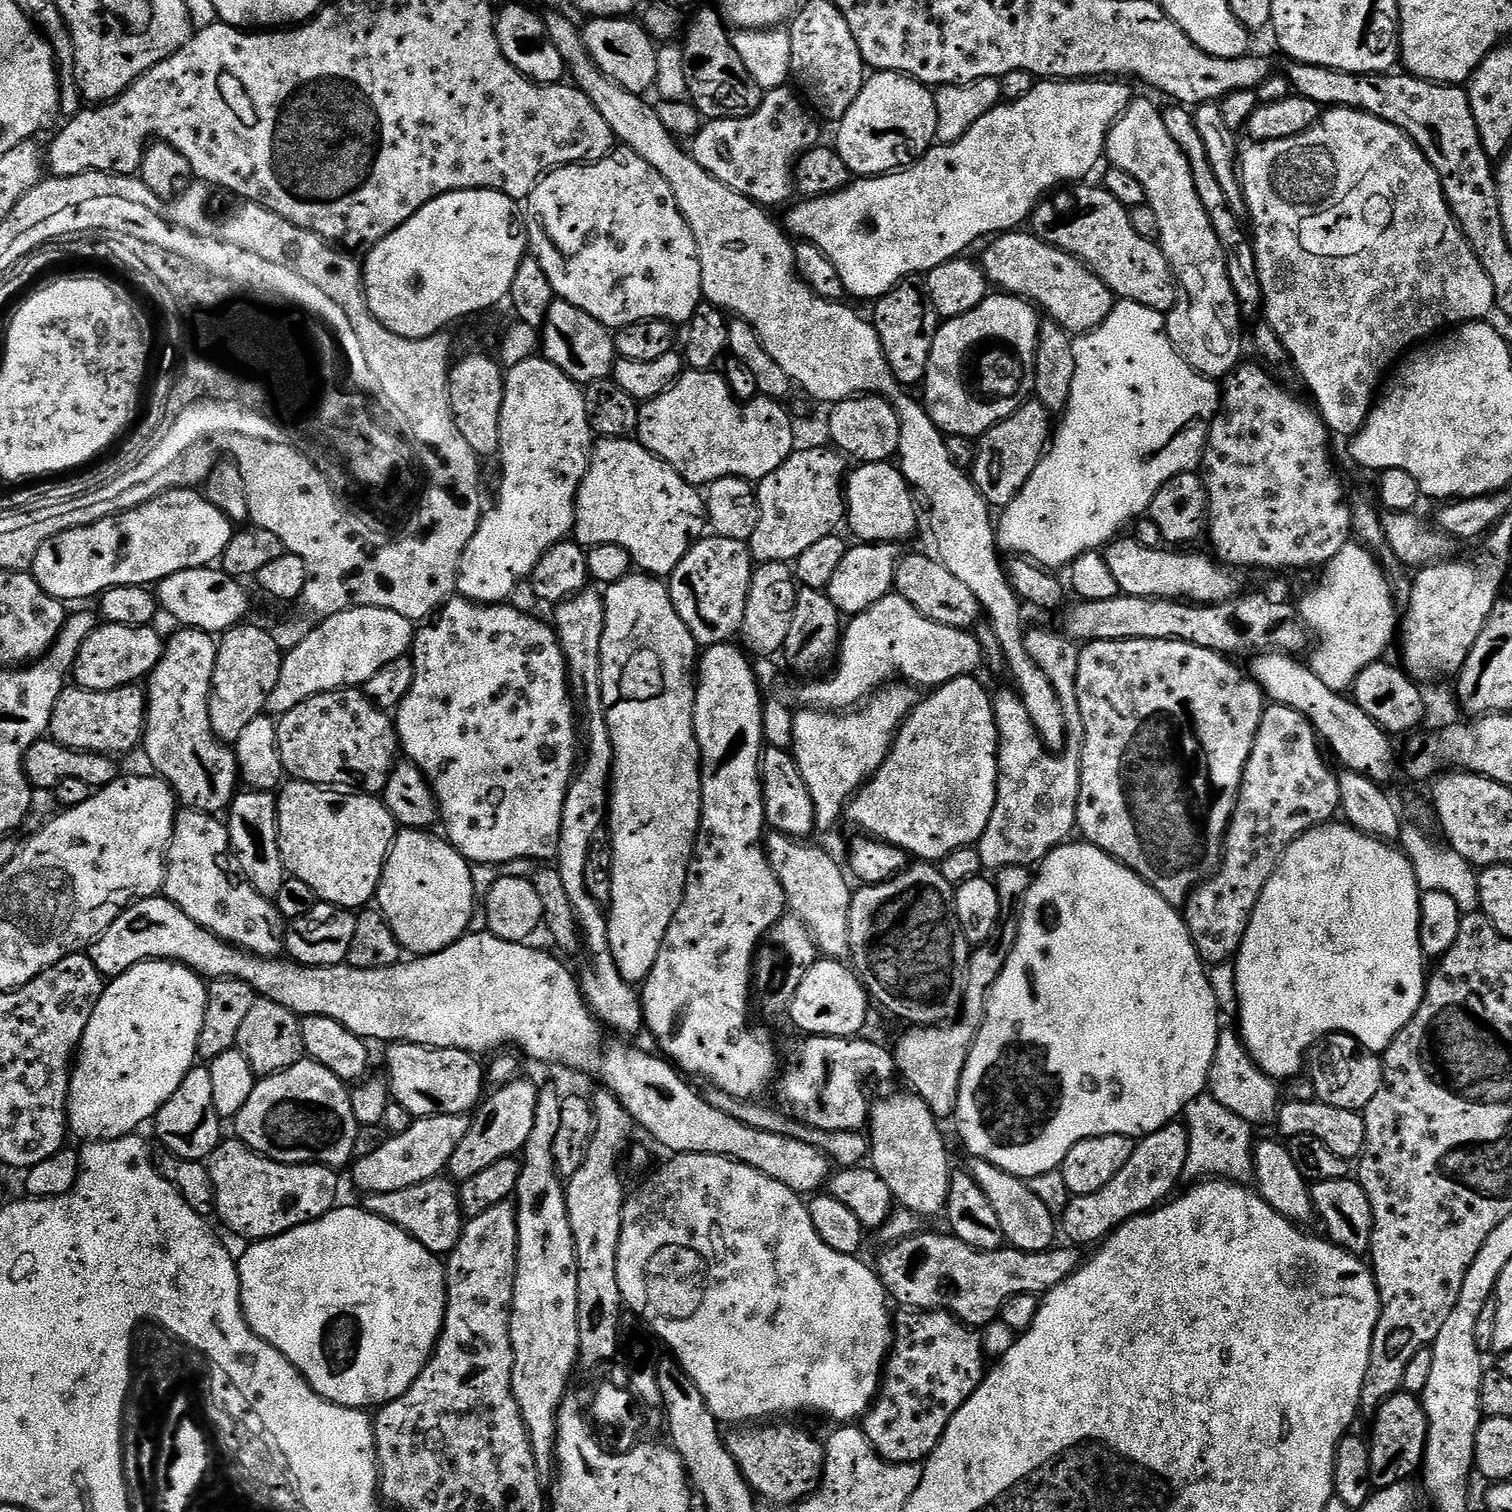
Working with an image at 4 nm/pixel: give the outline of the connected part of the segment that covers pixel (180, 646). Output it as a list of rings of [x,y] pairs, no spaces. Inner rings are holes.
[[[181,627],[176,631],[180,632],[167,637],[164,657],[146,680],[148,717],[142,752],[152,763],[151,771],[171,786],[184,808],[220,814],[235,798],[241,775],[235,751],[219,740],[210,726],[208,699],[212,693],[217,641],[199,628]]]

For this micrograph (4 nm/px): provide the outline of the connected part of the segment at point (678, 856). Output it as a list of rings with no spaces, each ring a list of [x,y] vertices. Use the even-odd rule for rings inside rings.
[[[633,574],[607,585],[603,593],[606,626],[602,634],[602,702],[604,703],[604,721],[610,730],[610,742],[614,746],[612,783],[606,821],[614,858],[614,886],[608,918],[608,937],[612,957],[618,966],[618,974],[622,974],[627,984],[640,986],[650,974],[650,970],[654,970],[658,950],[662,950],[662,938],[666,938],[666,930],[670,930],[670,922],[674,922],[674,914],[684,900],[684,887],[688,881],[688,863],[692,861],[692,854],[696,847],[696,831],[700,828],[700,747],[694,730],[697,686],[694,673],[698,668],[698,645],[696,639],[690,634],[686,622],[682,622],[678,610],[674,610],[674,602],[668,593],[667,583],[661,582],[657,577]]]

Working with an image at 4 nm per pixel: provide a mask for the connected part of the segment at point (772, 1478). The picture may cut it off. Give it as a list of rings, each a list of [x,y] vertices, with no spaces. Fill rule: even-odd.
[[[780,1424],[777,1428],[760,1427],[764,1426],[740,1426],[729,1431],[726,1443],[730,1454],[738,1462],[746,1482],[757,1497],[764,1499],[765,1496],[770,1503],[781,1506],[799,1504],[819,1488],[820,1479],[824,1477],[824,1444],[816,1441],[806,1429],[795,1428],[792,1424]]]

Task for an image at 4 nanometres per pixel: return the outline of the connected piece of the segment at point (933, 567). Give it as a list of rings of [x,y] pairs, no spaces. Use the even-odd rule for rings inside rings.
[[[905,555],[896,565],[895,595],[906,598],[926,618],[938,622],[942,626],[972,630],[982,620],[982,609],[978,598],[962,581],[954,578],[950,570],[935,555],[908,556]]]

